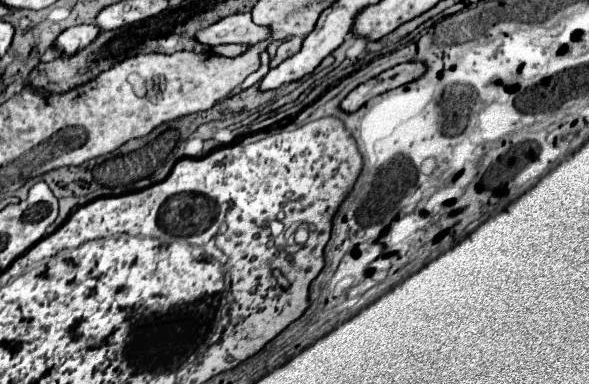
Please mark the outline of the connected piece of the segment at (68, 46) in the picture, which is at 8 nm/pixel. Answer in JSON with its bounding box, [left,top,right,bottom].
[54,24,100,56]

